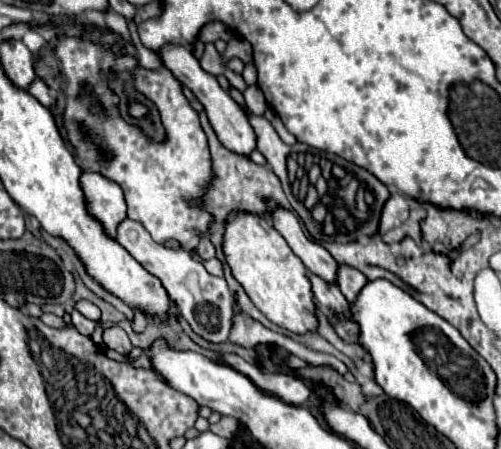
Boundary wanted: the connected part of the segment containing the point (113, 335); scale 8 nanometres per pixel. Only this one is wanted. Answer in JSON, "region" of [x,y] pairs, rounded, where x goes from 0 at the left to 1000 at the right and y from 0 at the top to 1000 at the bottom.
{"region":[[[226,726],[226,731],[210,735],[206,762],[210,762],[214,775],[226,775],[226,780],[234,780],[246,793],[257,793],[257,784],[265,775],[261,762],[257,762],[257,753],[253,753],[253,744],[250,744],[250,735],[242,735],[238,726]]]}

